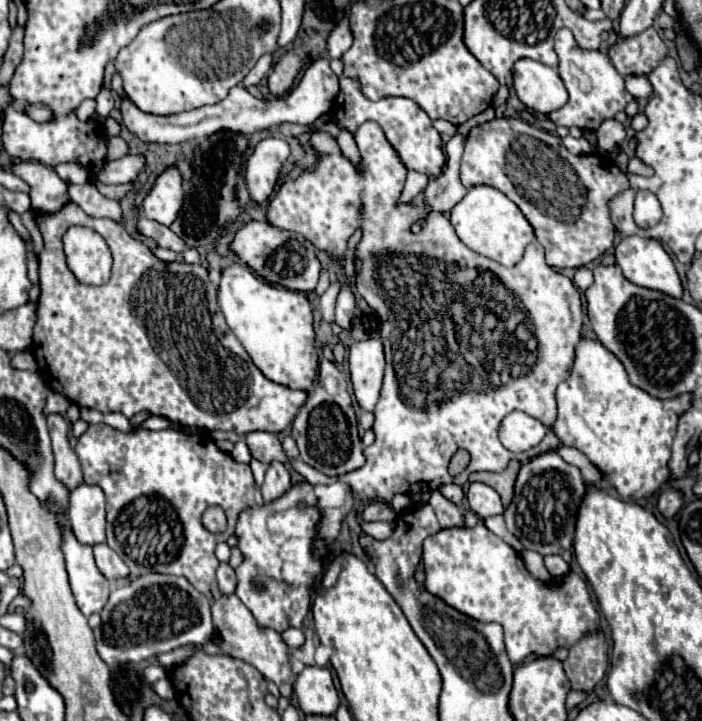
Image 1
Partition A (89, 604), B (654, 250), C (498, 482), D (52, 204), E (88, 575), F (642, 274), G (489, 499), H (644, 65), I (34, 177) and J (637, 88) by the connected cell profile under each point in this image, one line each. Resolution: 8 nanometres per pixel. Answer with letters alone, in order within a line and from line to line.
A E
B F
C
D I
G
H
J

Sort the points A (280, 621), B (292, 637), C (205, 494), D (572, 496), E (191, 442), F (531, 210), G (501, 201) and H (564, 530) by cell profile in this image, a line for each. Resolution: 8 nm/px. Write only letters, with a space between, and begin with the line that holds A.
A
B
C E
D H
F
G

